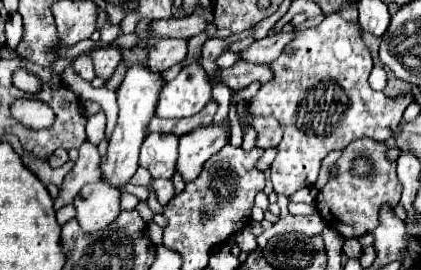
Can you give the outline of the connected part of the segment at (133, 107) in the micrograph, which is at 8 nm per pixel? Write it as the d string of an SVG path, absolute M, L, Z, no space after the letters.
M134 63L126 71L126 77L124 77L122 85L116 91L118 105L120 105L118 123L116 123L116 129L114 129L114 133L110 137L106 159L100 165L102 179L106 179L110 185L120 187L126 181L130 181L130 177L134 175L134 171L138 167L138 151L140 151L140 147L142 147L142 143L146 139L146 129L150 125L150 119L156 115L156 99L158 99L160 87L164 83L166 81L162 79L162 73L148 71L146 63Z

